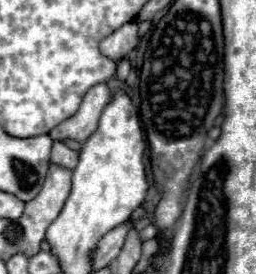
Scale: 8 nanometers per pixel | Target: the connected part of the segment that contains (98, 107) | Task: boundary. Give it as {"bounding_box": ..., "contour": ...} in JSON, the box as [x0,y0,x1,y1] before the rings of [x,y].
{"bounding_box":[49,83,111,143],"contour":[[[97,83],[93,85],[79,109],[75,115],[71,115],[69,119],[65,119],[63,123],[59,123],[59,127],[55,127],[49,135],[55,139],[55,141],[65,141],[65,139],[75,139],[79,143],[83,143],[97,127],[99,123],[99,117],[105,109],[105,105],[111,101],[111,91],[109,91],[109,85],[107,83]]]}

